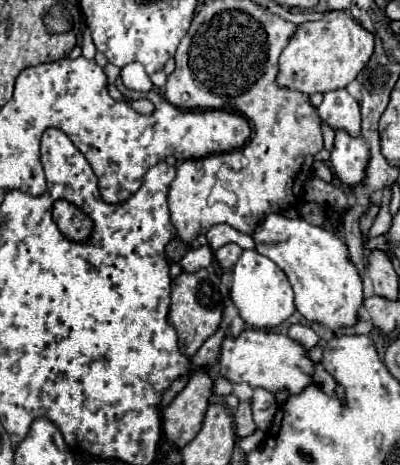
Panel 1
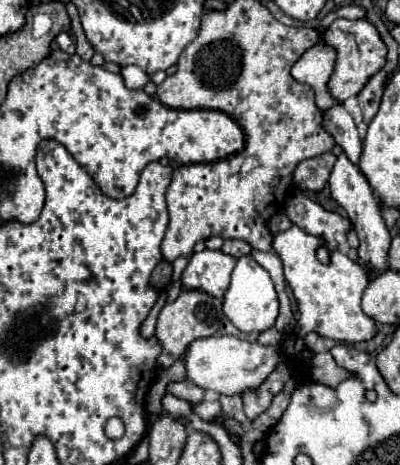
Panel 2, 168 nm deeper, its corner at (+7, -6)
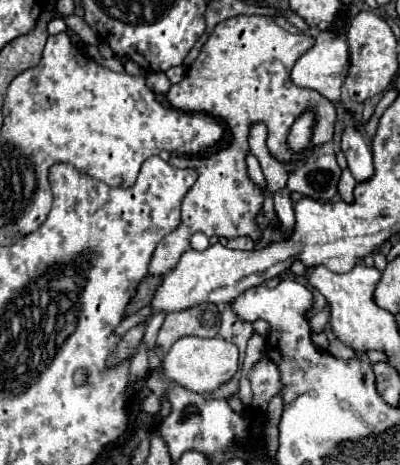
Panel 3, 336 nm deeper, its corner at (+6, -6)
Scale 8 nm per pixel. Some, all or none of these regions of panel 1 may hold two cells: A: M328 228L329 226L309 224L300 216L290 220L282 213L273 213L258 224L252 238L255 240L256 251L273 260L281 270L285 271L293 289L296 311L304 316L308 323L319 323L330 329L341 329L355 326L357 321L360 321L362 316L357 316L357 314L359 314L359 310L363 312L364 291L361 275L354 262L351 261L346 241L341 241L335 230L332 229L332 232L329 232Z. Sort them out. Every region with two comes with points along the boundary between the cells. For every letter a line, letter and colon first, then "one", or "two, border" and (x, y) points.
A: one

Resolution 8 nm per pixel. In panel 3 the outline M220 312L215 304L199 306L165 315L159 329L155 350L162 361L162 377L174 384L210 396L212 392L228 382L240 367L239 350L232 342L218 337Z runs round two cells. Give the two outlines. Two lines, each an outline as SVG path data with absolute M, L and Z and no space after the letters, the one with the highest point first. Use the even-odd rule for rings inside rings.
M202 303L199 306L165 315L159 329L155 350L163 361L169 349L179 338L195 336L214 338L219 335L220 312L215 304Z
M185 336L179 338L163 358L161 376L167 379L169 384L210 396L216 388L224 385L238 372L241 365L239 353L237 346L218 336L214 338Z

